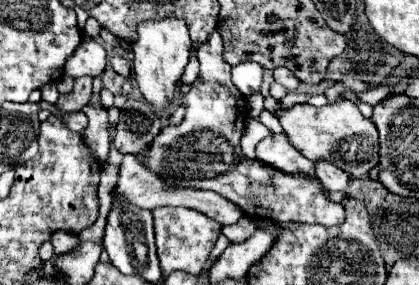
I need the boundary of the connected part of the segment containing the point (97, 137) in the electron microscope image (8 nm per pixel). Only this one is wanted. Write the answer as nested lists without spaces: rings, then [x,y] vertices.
[[[84,106],[81,110],[88,116],[88,128],[84,130],[84,142],[92,150],[92,156],[100,162],[108,162],[108,152],[110,152],[110,134],[108,134],[108,116],[106,110]]]

